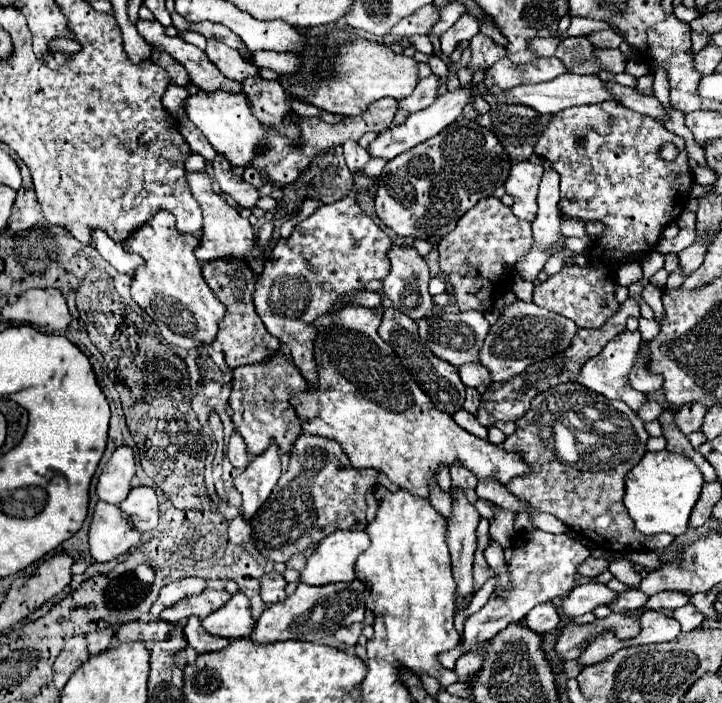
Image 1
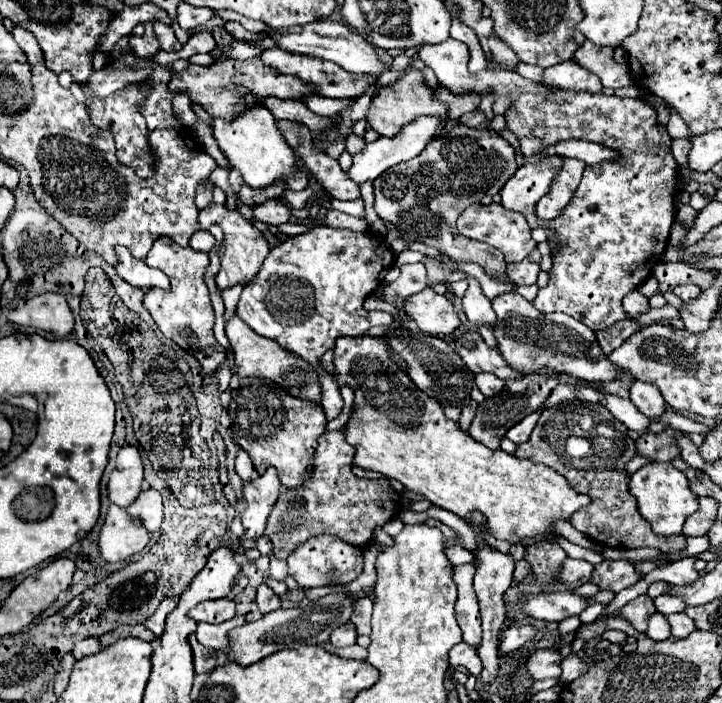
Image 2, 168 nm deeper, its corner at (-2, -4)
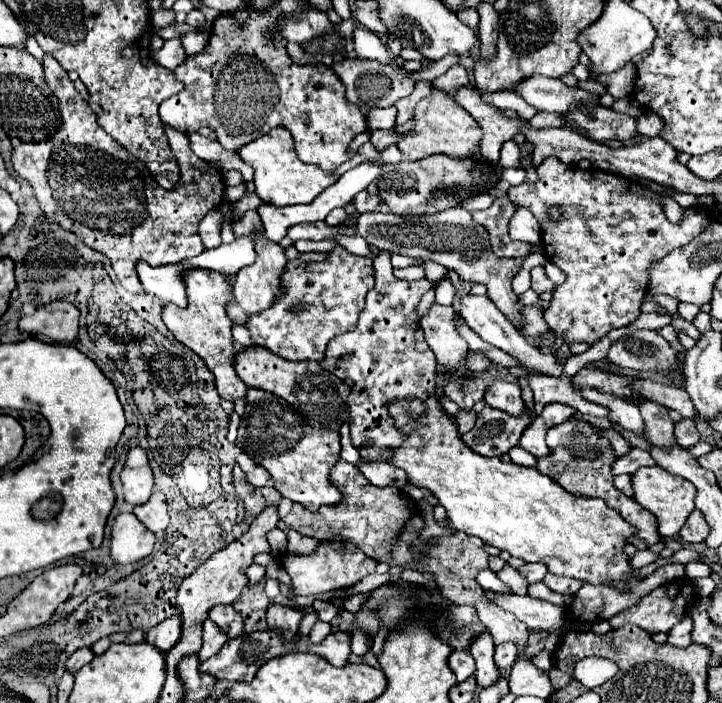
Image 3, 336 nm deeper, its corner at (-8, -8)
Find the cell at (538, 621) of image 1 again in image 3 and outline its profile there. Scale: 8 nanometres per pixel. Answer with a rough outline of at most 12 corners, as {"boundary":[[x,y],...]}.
{"boundary":[[500,644],[494,652],[498,670],[516,660],[516,644]]}

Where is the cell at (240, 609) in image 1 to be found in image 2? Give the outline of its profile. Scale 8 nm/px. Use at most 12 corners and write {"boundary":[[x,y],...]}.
{"boundary":[[244,616],[222,624],[198,622],[196,638],[212,650],[228,652],[228,632],[246,624]]}

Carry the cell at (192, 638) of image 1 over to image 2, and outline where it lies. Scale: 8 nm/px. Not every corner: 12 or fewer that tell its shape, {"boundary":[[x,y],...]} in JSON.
{"boundary":[[192,634],[194,670],[210,672],[228,660],[228,654],[202,646]]}

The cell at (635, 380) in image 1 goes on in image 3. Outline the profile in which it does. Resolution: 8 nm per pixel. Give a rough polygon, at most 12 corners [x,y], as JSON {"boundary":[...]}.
{"boundary":[[640,404],[644,436],[662,450],[676,446],[674,422],[662,404]]}

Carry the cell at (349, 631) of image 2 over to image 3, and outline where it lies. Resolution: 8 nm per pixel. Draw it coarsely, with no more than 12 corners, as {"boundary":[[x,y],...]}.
{"boundary":[[332,632],[310,652],[332,666],[344,666],[350,656],[348,634]]}

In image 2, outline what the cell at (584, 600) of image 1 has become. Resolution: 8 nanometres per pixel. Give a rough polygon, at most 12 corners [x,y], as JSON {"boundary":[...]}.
{"boundary":[[540,592],[522,612],[544,622],[580,616],[590,598],[574,592]]}

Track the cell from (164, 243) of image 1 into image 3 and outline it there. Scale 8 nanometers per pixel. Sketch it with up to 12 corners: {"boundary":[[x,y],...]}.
{"boundary":[[188,272],[188,308],[164,306],[164,324],[194,350],[226,400],[248,386],[236,348],[218,272]]}

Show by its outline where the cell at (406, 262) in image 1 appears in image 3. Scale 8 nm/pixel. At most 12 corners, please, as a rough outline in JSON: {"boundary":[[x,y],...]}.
{"boundary":[[434,302],[420,328],[438,368],[452,376],[468,354],[456,310]]}

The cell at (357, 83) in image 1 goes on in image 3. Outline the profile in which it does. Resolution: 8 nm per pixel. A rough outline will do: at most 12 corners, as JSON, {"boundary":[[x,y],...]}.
{"boundary":[[446,92],[414,110],[404,160],[480,156],[482,128]]}

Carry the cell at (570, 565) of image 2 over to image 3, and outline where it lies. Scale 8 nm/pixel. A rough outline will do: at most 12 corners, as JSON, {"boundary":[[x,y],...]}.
{"boundary":[[546,574],[542,582],[558,594],[576,594],[578,580]]}

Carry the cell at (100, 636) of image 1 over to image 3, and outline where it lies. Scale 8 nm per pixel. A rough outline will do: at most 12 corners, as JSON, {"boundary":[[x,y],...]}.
{"boundary":[[80,648],[68,658],[66,670],[76,674],[92,662],[94,652]]}

